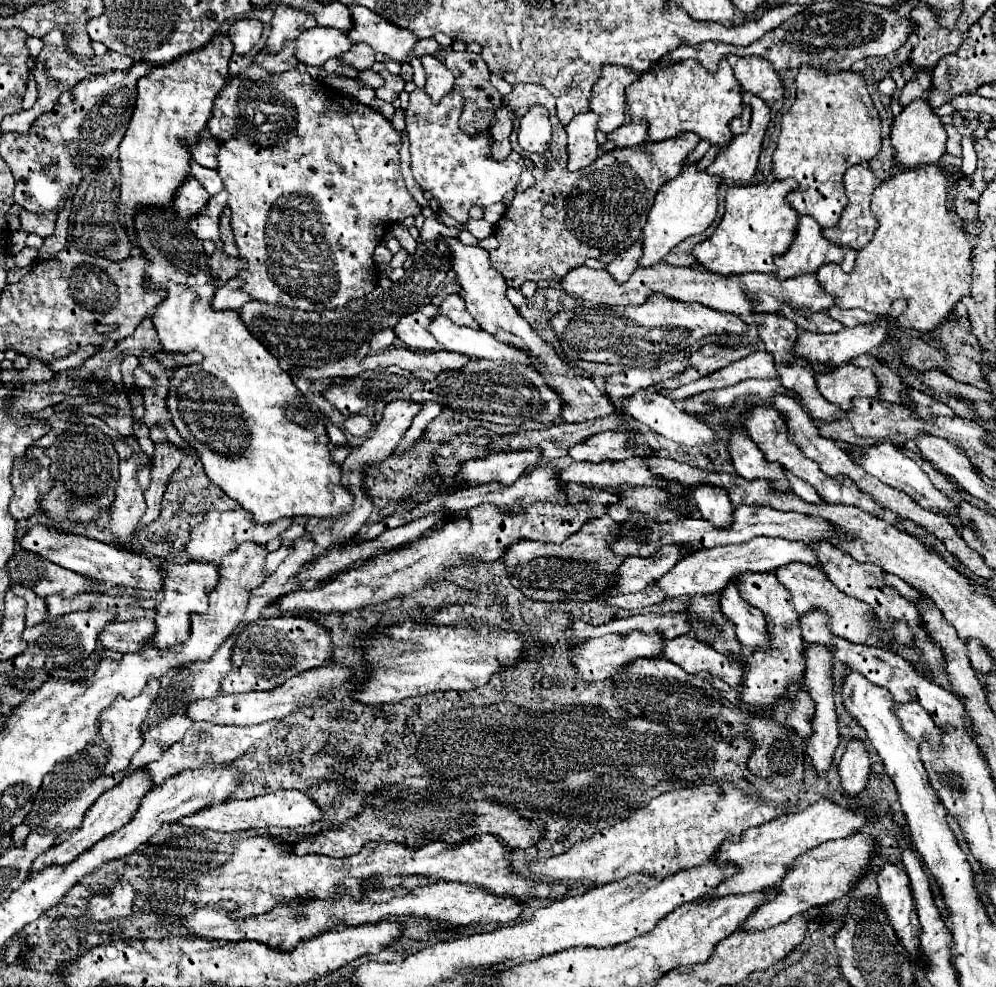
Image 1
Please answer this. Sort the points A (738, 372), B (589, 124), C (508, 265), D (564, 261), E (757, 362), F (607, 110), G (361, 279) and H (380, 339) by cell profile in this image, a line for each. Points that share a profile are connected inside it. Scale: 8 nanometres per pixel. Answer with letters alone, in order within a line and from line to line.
A E
B
C D
F
G
H

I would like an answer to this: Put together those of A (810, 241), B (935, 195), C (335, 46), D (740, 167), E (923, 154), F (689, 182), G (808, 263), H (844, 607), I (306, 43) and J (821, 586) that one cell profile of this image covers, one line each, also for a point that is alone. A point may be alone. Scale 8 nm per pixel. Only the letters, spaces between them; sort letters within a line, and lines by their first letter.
A G
B
C I
D
E
F
H J

